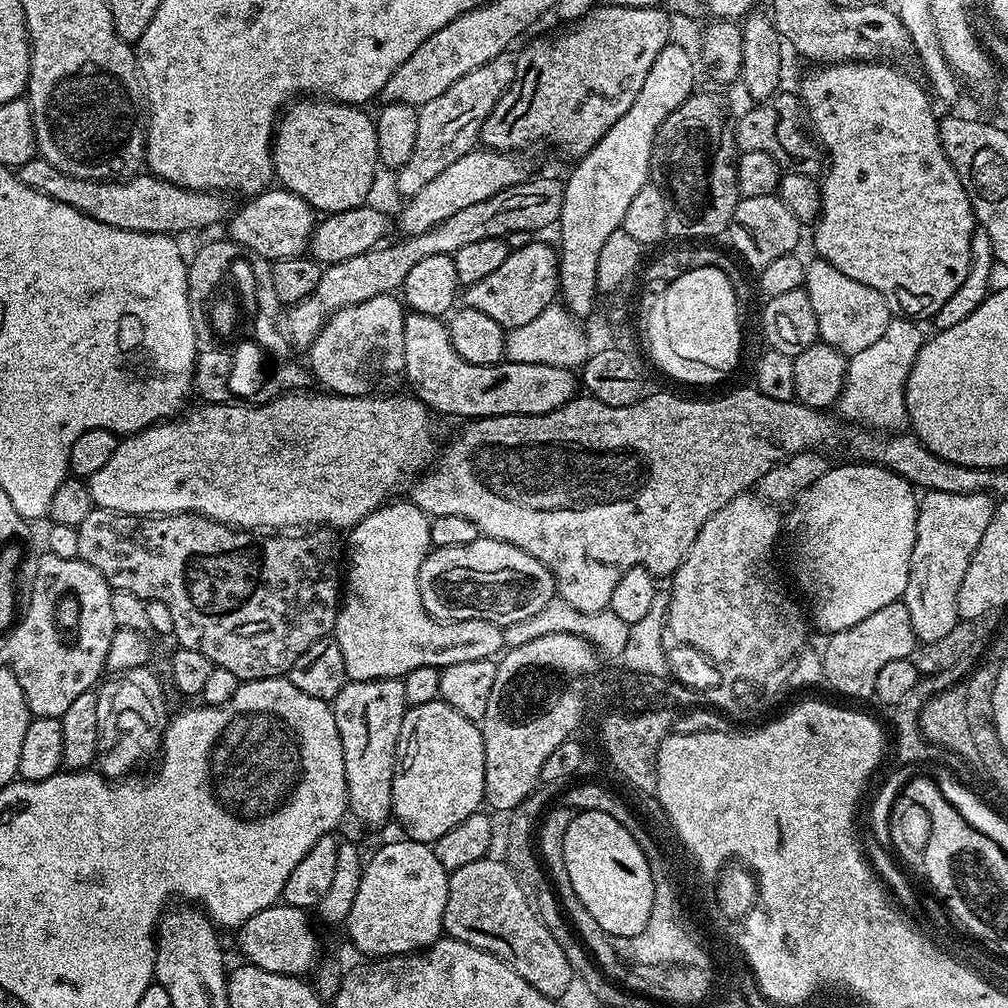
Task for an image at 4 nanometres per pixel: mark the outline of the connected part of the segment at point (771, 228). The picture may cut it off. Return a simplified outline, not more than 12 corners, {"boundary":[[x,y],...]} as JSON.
{"boundary":[[779,195],[742,198],[726,239],[753,270],[793,255],[800,219]]}

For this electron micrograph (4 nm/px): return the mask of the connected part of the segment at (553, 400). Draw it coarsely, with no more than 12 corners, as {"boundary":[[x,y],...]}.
{"boundary":[[404,317],[403,379],[436,414],[545,416],[571,368],[466,362],[447,323]]}

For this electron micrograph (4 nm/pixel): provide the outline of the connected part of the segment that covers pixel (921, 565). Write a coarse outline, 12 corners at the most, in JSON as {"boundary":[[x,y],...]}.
{"boundary":[[919,497],[902,597],[917,641],[960,620],[958,586],[997,501]]}

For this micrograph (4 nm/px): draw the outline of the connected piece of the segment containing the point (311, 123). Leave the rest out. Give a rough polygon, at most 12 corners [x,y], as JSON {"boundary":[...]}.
{"boundary":[[304,98],[279,117],[275,179],[317,213],[372,192],[376,121]]}

